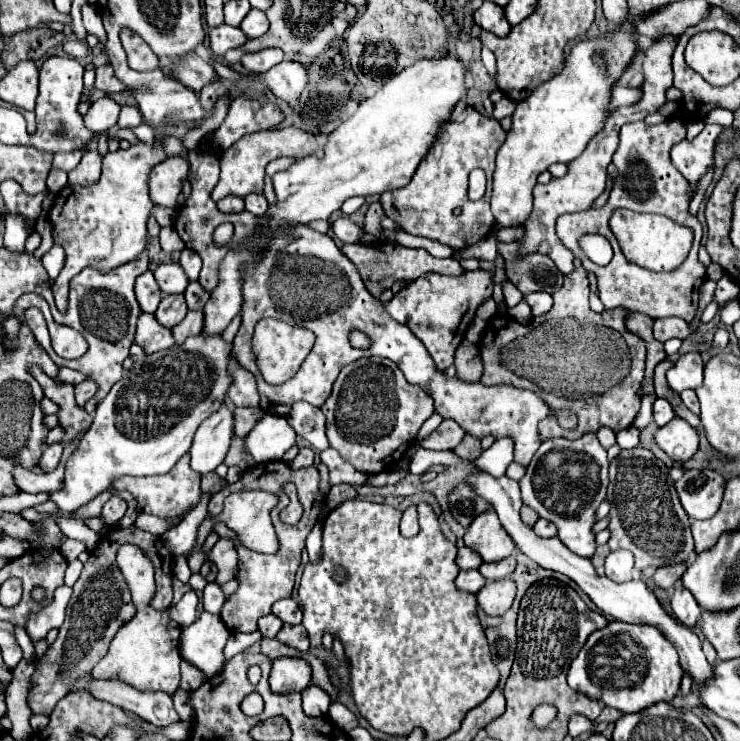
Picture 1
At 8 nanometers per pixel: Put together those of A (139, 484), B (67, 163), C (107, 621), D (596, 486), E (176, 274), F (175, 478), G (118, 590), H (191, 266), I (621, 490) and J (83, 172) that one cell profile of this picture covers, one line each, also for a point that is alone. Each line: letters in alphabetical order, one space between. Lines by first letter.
A F
B
C G
D
E
H
I
J

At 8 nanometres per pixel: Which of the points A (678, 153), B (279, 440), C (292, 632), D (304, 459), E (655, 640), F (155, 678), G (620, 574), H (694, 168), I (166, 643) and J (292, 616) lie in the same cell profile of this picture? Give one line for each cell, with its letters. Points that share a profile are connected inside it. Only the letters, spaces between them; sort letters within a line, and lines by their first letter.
A H
B
C
D
E
F I
G
J

